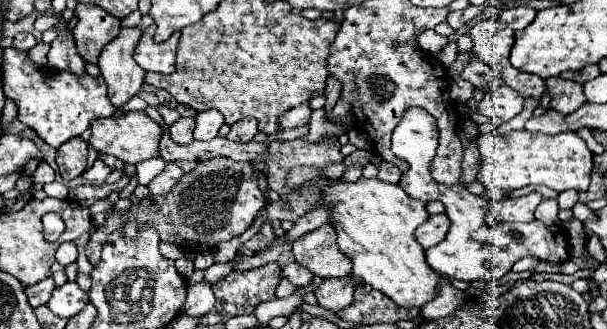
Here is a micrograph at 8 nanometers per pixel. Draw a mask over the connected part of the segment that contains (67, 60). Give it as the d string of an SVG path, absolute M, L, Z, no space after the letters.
M64 28L50 44L48 52L48 68L52 70L72 70L74 74L84 72L84 60L80 58L74 36L70 34L68 28Z

